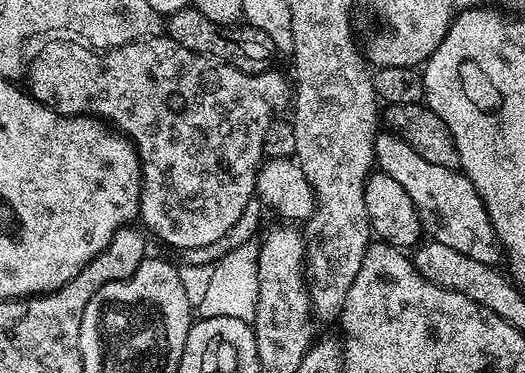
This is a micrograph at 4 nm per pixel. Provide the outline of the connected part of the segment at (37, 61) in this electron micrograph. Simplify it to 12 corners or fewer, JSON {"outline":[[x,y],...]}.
{"outline":[[167,35],[52,39],[27,88],[140,156],[179,251],[256,197],[264,85]]}

